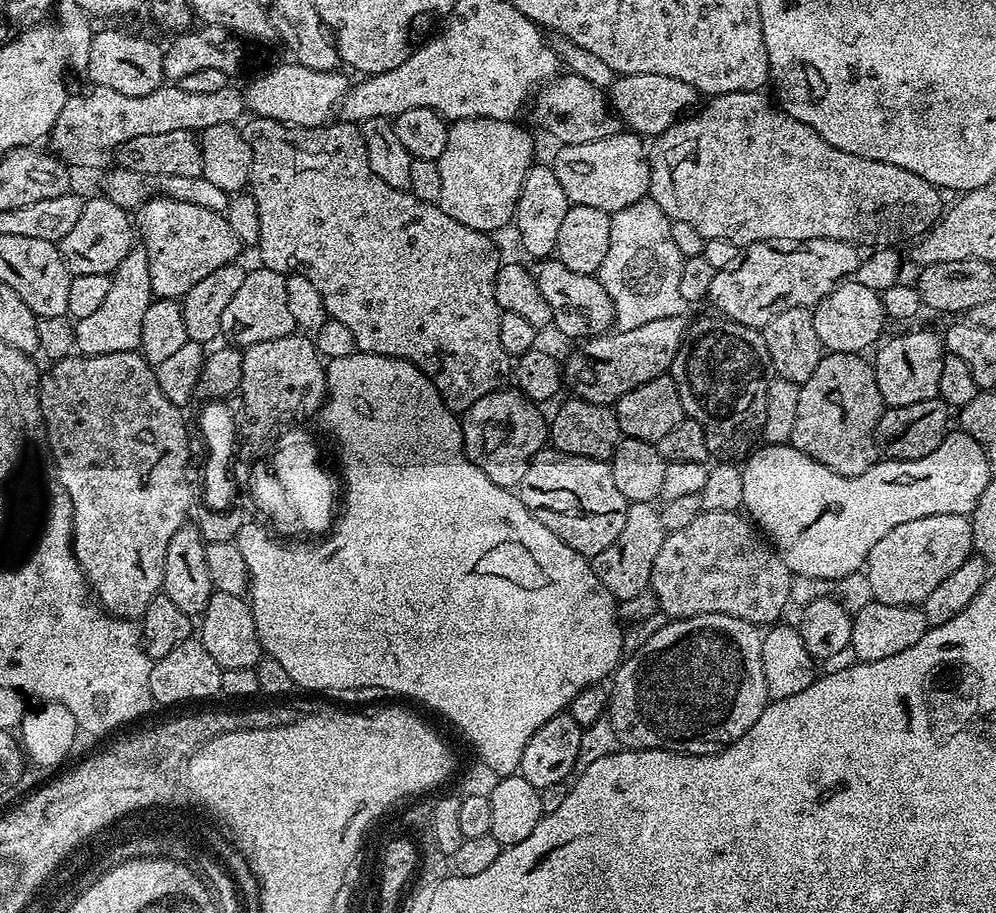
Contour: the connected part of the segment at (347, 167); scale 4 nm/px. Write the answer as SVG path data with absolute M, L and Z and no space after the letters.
M252 116L242 131L248 137L248 145L252 151L252 179L250 194L258 206L258 226L260 227L259 263L265 268L281 274L291 274L310 278L310 282L322 294L322 302L326 306L331 319L342 322L342 326L354 334L357 349L379 356L393 356L399 360L410 362L436 389L451 412L463 414L478 398L491 392L501 391L505 387L504 379L510 376L510 358L506 350L502 350L502 342L498 339L498 318L500 307L494 298L494 282L502 263L502 257L496 253L492 245L493 237L486 232L470 230L470 226L462 226L450 214L446 214L439 204L427 204L416 197L413 192L394 186L386 186L374 170L370 170L370 158L366 158L366 142L361 125L356 122L329 122L323 128L293 128L270 118Z

